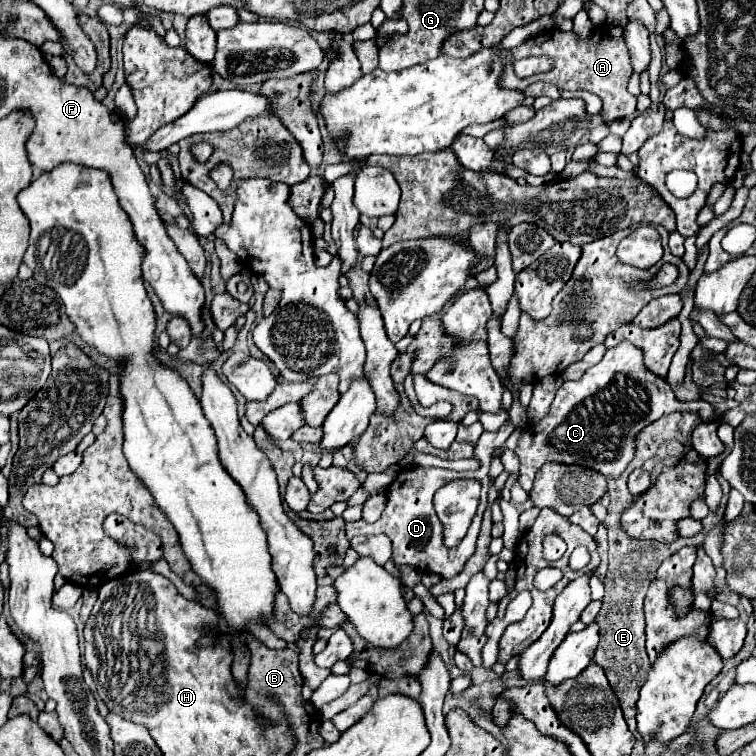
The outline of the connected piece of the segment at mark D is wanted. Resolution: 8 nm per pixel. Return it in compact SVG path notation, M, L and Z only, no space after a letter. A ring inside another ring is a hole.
M510 420L505 422L496 432L484 431L477 441L473 458L477 458L481 464L479 470L475 472L451 472L451 470L443 470L443 468L431 468L431 466L413 466L413 468L405 468L397 474L397 478L389 484L385 496L387 496L387 508L385 514L381 516L381 520L373 522L373 524L365 524L363 520L357 522L347 522L347 538L351 540L357 534L377 534L377 532L385 532L389 536L389 540L393 542L393 560L397 565L413 566L422 572L433 572L441 576L442 579L453 578L463 570L467 558L475 552L475 542L479 536L479 528L481 528L481 520L483 520L483 512L487 508L487 492L493 484L491 476L489 476L491 457L493 449L503 445L509 438L516 426ZM455 478L477 478L481 480L483 488L481 488L481 504L477 508L477 514L471 522L471 528L467 530L465 538L461 540L459 546L455 548L447 548L443 544L443 528L439 524L439 518L433 510L433 494L441 488L441 484L447 484Z

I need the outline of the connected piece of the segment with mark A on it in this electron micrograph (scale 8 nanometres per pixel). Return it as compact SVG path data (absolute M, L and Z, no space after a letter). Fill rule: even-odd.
M601 24L593 28L589 40L577 40L573 32L563 32L563 30L547 30L535 38L529 38L521 46L513 48L513 58L521 60L525 56L551 56L553 58L553 68L543 74L535 74L529 78L519 78L513 72L513 64L505 66L501 84L503 88L519 88L525 90L529 84L543 80L551 82L563 90L589 90L597 94L603 100L603 112L605 120L619 120L619 118L631 118L635 114L637 106L637 96L633 96L627 90L627 82L631 76L631 64L629 64L629 52L623 40L623 28L619 26L609 26Z

